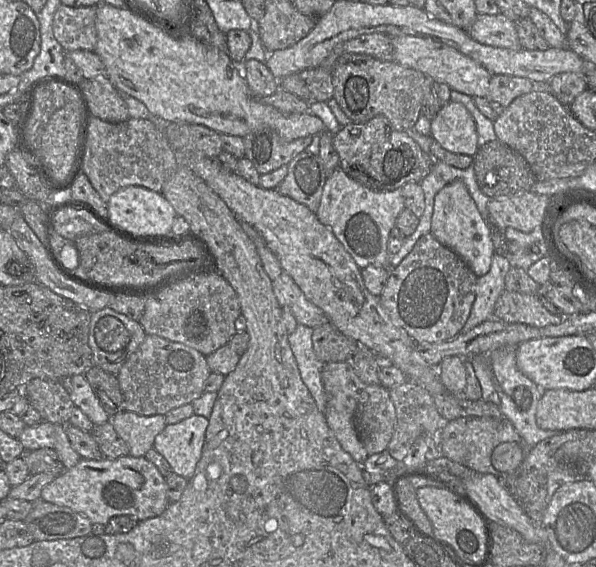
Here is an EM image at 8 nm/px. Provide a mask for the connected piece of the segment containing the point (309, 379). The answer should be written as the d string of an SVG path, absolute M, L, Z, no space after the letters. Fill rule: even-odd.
M298 324L296 329L288 334L288 341L301 378L314 399L318 410L324 414L327 407L327 395L321 379L324 362L314 352L312 332L313 328Z

